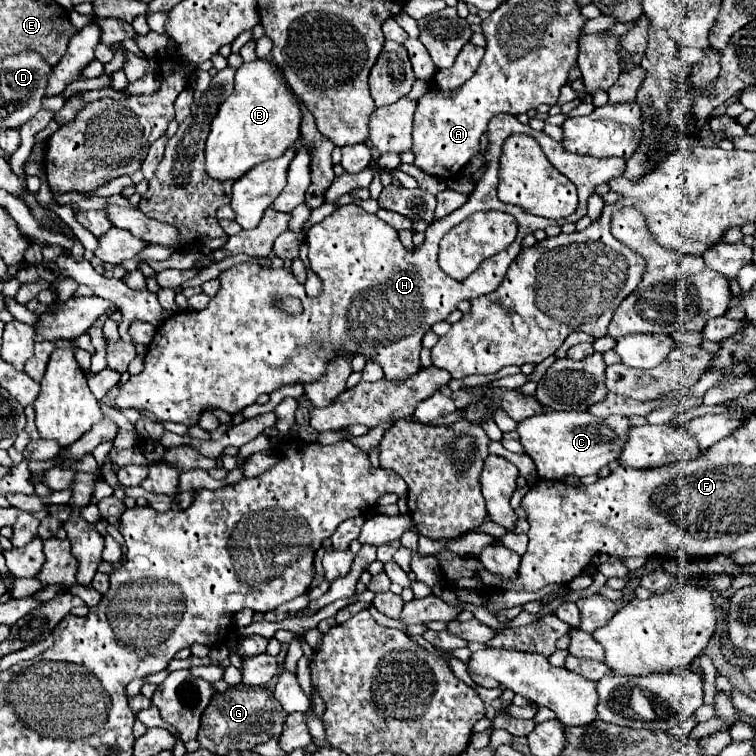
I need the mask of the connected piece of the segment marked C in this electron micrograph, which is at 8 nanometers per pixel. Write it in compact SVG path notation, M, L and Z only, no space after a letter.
M548 411L548 413L532 415L532 417L526 417L524 421L520 421L518 433L520 433L520 443L524 445L526 453L532 457L542 479L562 479L564 475L584 477L584 475L598 473L604 465L618 461L620 451L622 451L624 443L628 441L630 419L622 417L622 415L610 415L610 417L600 419L588 411Z

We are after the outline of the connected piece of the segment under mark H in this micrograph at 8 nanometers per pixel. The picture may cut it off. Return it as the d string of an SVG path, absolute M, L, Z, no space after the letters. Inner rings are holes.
M498 115L496 119L490 121L488 125L488 137L490 145L484 151L486 155L486 171L482 179L476 183L474 193L470 193L468 201L456 209L456 213L450 213L444 219L438 219L436 223L428 225L426 229L426 241L422 247L418 247L414 253L406 251L398 239L396 229L380 221L376 215L366 213L358 205L350 203L344 207L338 207L330 217L324 221L316 223L308 233L306 233L306 243L310 247L308 259L310 259L310 271L314 271L320 281L322 281L322 293L316 297L308 297L306 289L302 283L298 283L292 272L287 272L284 267L272 269L272 267L262 267L254 263L240 263L234 265L226 271L220 273L220 291L216 297L210 299L208 307L202 311L182 311L168 321L164 321L152 343L148 345L148 353L144 357L144 371L138 375L132 375L122 387L116 397L118 407L132 407L138 411L148 411L152 413L158 421L174 421L174 423L184 423L188 427L198 425L202 419L202 413L212 411L212 409L222 409L230 415L240 413L244 407L252 405L258 395L262 393L272 393L280 385L290 385L300 381L302 385L312 383L324 375L324 369L328 361L340 353L340 351L350 351L354 355L362 353L370 361L376 361L384 369L384 377L398 381L404 377L410 377L412 373L420 371L420 359L418 353L422 349L420 341L424 333L438 321L444 321L454 309L456 303L462 299L474 299L486 293L492 293L500 281L504 279L510 263L516 259L516 255L522 249L522 239L526 233L534 233L536 229L546 229L548 225L564 225L566 221L576 223L582 215L586 215L586 199L594 193L594 189L600 183L608 183L612 177L618 177L624 173L624 159L620 157L608 157L608 159L596 159L588 155L578 155L570 153L564 147L560 147L558 141L550 139L544 131L534 131L530 125L522 125L514 115ZM516 133L526 133L538 141L542 147L544 155L548 161L564 175L568 177L576 189L578 189L578 209L566 217L566 219L544 219L544 217L532 217L530 213L524 213L522 209L504 205L498 195L498 169L500 169L500 149L504 147L506 139ZM476 211L502 211L512 215L518 221L518 235L512 245L508 245L504 251L496 253L494 257L486 259L484 265L476 269L464 283L458 283L456 279L448 277L442 273L438 265L438 243L448 233L454 225L458 225L462 219ZM280 295L292 295L300 297L304 305L304 313L300 315L284 315L280 309L276 309L270 299L280 297Z

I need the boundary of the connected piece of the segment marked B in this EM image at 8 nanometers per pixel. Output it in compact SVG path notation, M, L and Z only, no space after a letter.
M258 59L254 63L244 63L236 71L234 93L220 105L216 117L212 119L210 135L206 139L206 173L216 181L228 181L228 179L238 181L254 165L268 159L276 159L288 147L296 145L296 137L300 137L300 101L286 87L280 69L272 69L272 65L264 59Z

